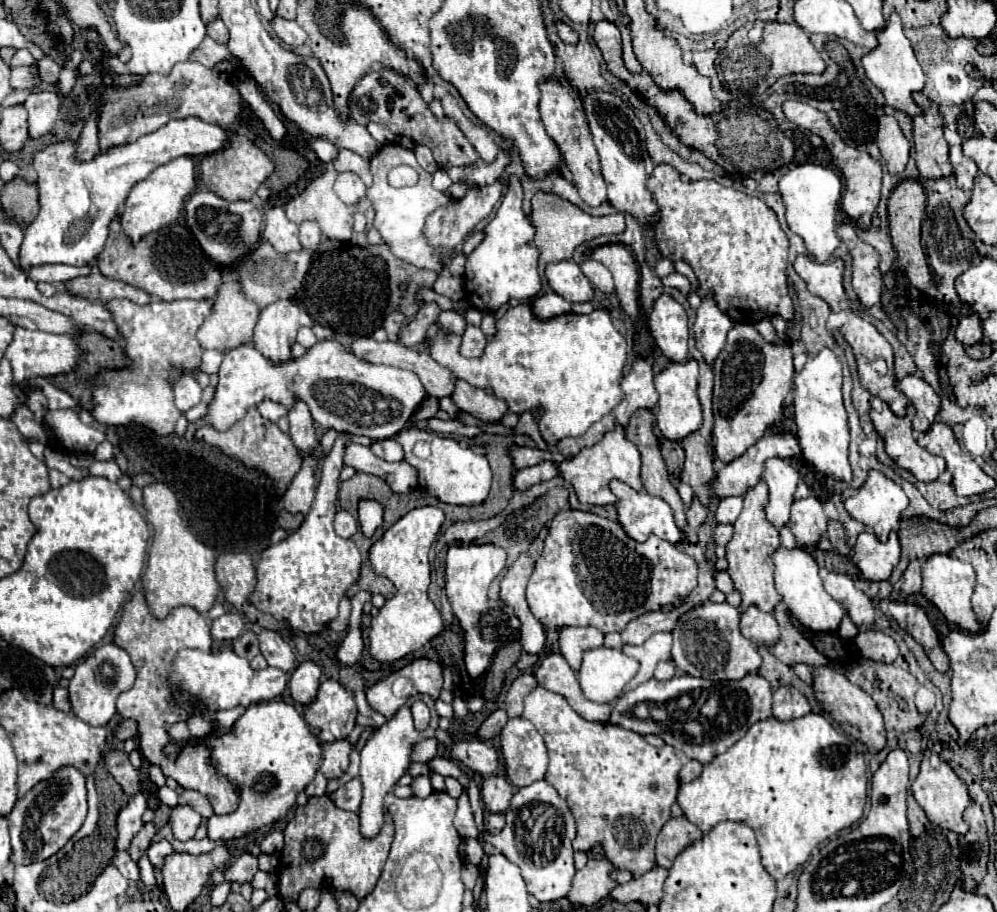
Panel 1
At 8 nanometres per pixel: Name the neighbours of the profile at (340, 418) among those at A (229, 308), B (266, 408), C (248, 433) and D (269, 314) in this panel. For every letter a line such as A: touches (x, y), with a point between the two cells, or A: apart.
A: touches (237, 346)
B: touches (274, 402)
C: touches (229, 426)
D: touches (268, 357)

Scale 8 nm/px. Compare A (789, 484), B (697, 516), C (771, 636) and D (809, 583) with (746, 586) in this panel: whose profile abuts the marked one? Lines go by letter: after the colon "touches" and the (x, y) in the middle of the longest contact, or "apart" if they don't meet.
A: touches (766, 503)
B: apart
C: touches (758, 608)
D: touches (773, 574)

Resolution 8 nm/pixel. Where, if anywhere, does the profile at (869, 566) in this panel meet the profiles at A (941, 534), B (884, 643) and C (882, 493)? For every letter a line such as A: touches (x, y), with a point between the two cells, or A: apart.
A: touches (899, 554)
B: apart
C: touches (879, 538)

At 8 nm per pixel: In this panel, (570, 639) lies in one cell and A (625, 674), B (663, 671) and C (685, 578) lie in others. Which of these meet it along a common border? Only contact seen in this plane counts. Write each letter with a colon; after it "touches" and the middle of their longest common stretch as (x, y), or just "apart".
A: touches (583, 654)
B: apart
C: touches (583, 626)

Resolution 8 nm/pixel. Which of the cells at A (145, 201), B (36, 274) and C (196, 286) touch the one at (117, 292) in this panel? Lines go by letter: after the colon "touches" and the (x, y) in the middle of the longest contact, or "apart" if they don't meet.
A: apart
B: touches (78, 276)
C: touches (124, 282)

